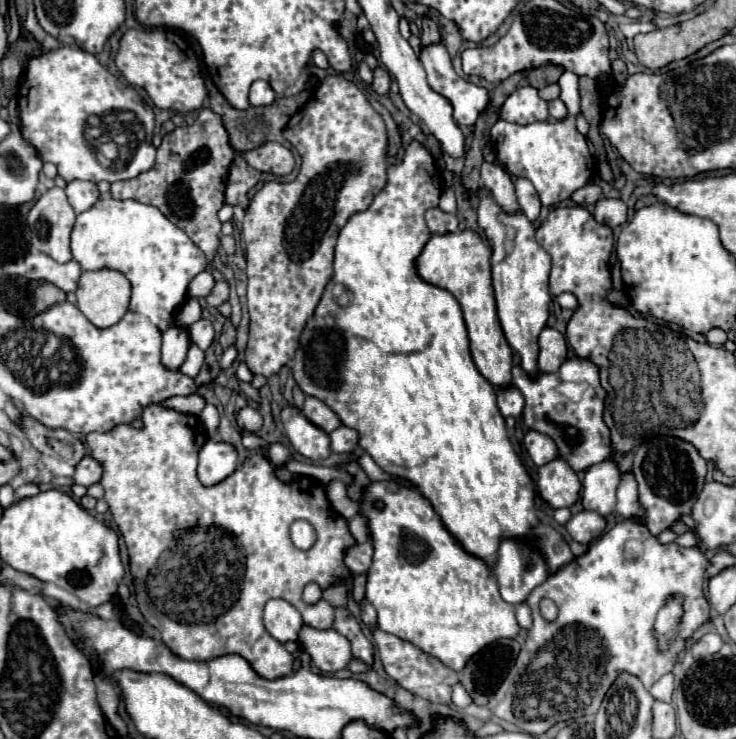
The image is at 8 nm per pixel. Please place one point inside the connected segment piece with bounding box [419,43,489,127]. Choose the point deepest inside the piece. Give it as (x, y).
(468, 100)

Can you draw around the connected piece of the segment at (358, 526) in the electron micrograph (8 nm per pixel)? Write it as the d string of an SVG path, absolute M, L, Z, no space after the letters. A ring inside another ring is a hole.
M355 515L353 521L349 523L349 531L359 543L365 543L365 527L367 527L367 521L363 515Z

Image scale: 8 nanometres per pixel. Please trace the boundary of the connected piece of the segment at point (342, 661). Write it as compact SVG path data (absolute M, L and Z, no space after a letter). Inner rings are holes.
M305 625L299 633L299 641L305 645L305 651L311 655L321 673L337 673L349 667L353 659L351 643L333 629L319 631Z

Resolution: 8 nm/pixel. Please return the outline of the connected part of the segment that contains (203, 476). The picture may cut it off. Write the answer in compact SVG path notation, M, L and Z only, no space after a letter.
M209 439L199 451L197 477L205 487L221 483L237 469L237 453L229 443Z

